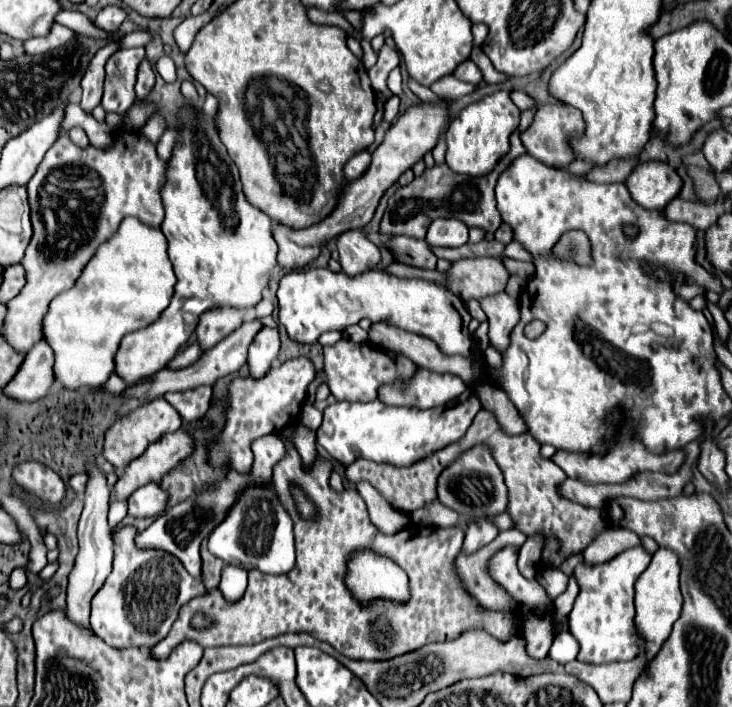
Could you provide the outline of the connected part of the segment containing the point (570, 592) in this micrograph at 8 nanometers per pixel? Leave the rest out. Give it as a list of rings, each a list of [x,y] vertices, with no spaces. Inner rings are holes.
[[[571,576],[571,578],[569,578],[569,586],[567,586],[567,590],[555,600],[555,608],[557,608],[557,612],[561,612],[561,614],[569,614],[571,608],[573,608],[573,602],[575,602],[575,598],[577,598],[577,594],[579,594],[579,586],[577,586],[577,580]]]

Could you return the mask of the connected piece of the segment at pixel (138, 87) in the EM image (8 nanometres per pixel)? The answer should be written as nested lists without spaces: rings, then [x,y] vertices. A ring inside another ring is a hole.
[[[143,60],[139,64],[139,72],[137,72],[137,84],[135,84],[135,92],[137,92],[137,100],[143,100],[149,96],[151,88],[155,84],[155,72],[149,64],[149,60]]]

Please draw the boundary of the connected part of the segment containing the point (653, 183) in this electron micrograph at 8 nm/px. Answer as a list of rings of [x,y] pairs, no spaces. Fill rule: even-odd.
[[[641,162],[633,168],[625,184],[639,206],[657,210],[665,208],[681,192],[683,180],[669,164]]]

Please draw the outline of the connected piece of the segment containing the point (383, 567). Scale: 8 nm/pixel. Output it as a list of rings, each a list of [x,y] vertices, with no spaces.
[[[359,550],[355,552],[349,560],[347,560],[347,574],[345,574],[345,586],[351,592],[351,596],[357,600],[357,604],[361,608],[371,606],[377,600],[389,600],[393,604],[405,604],[411,598],[411,590],[409,590],[409,580],[405,570],[395,564],[391,558],[387,556],[377,556],[373,550]]]

